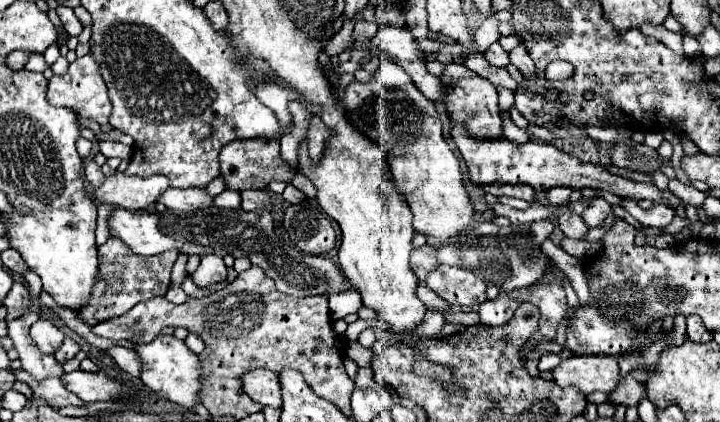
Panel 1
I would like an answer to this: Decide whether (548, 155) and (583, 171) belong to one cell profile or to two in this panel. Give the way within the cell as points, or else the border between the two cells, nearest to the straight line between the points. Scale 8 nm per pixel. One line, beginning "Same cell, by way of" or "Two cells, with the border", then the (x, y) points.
Same cell, by way of (567, 162)

